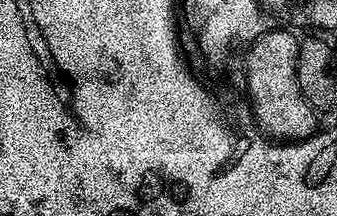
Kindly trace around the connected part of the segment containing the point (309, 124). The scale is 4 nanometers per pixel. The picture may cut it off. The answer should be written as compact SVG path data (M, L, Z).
M292 32L263 34L245 54L245 93L255 115L255 125L266 128L270 134L283 134L283 139L303 138L303 134L312 134L321 125L309 100L301 96L301 88L297 85L295 65L300 57L301 43Z

